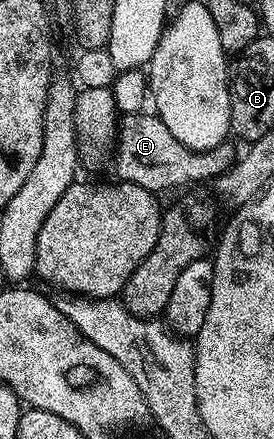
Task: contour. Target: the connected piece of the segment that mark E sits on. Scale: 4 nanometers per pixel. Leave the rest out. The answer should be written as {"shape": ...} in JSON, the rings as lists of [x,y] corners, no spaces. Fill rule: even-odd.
{"shape":[[[156,113],[122,114],[115,136],[117,156],[113,163],[117,166],[116,178],[154,193],[161,193],[164,187],[185,187],[204,179],[213,181],[224,175],[235,162],[231,144],[226,141],[210,151],[192,151],[183,145],[183,141],[175,139],[171,129],[163,125]]]}

